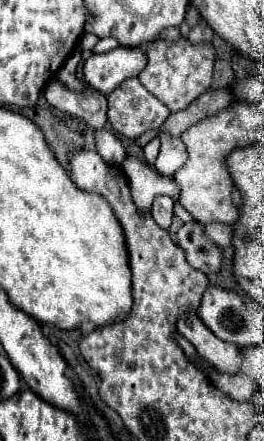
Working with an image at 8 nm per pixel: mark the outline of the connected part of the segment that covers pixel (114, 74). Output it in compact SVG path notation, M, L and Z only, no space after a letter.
M117 47L103 55L91 55L83 65L83 81L87 87L107 95L121 81L137 77L145 63L147 57L141 49Z

